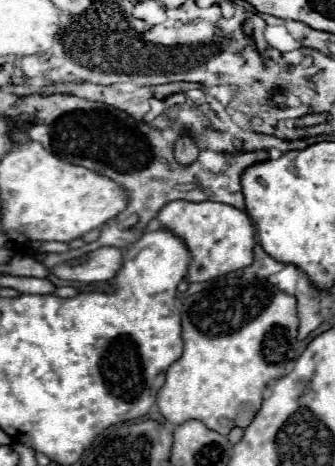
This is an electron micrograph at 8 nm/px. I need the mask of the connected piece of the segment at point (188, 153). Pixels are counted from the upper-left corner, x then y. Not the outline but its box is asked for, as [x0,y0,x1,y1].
[175,134,199,164]

